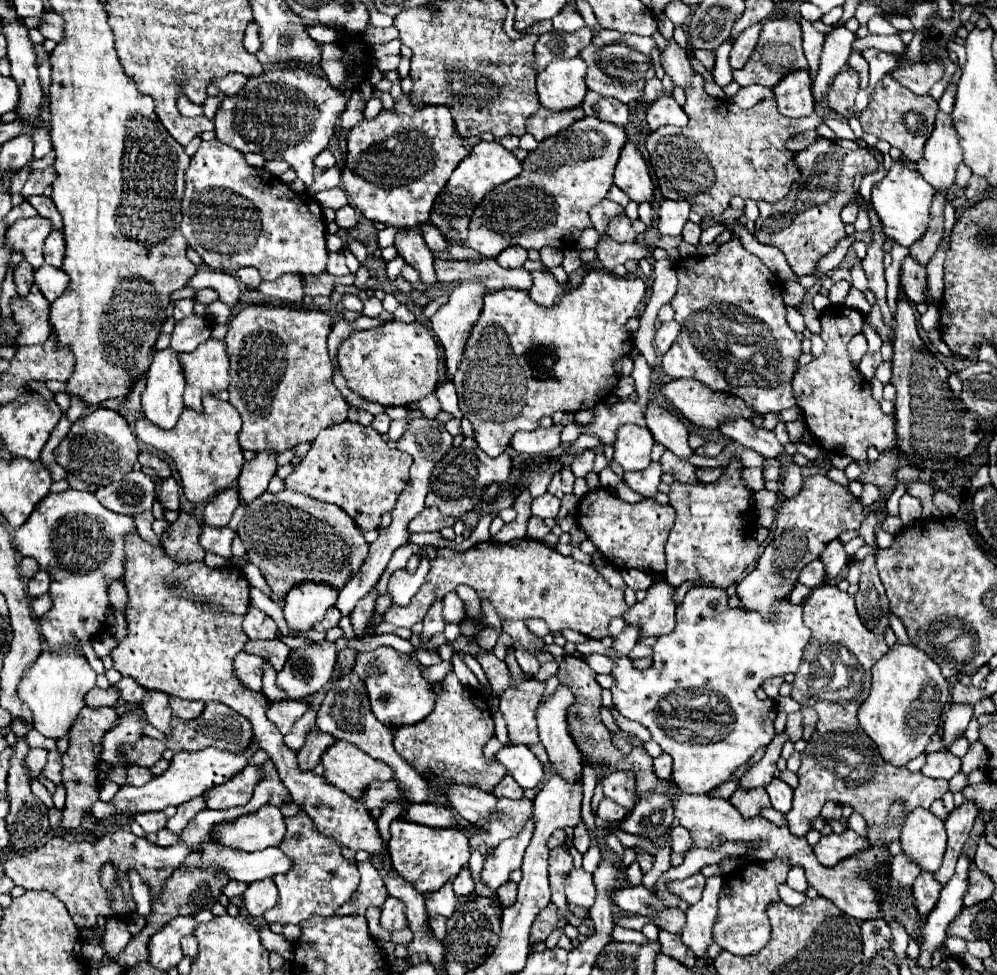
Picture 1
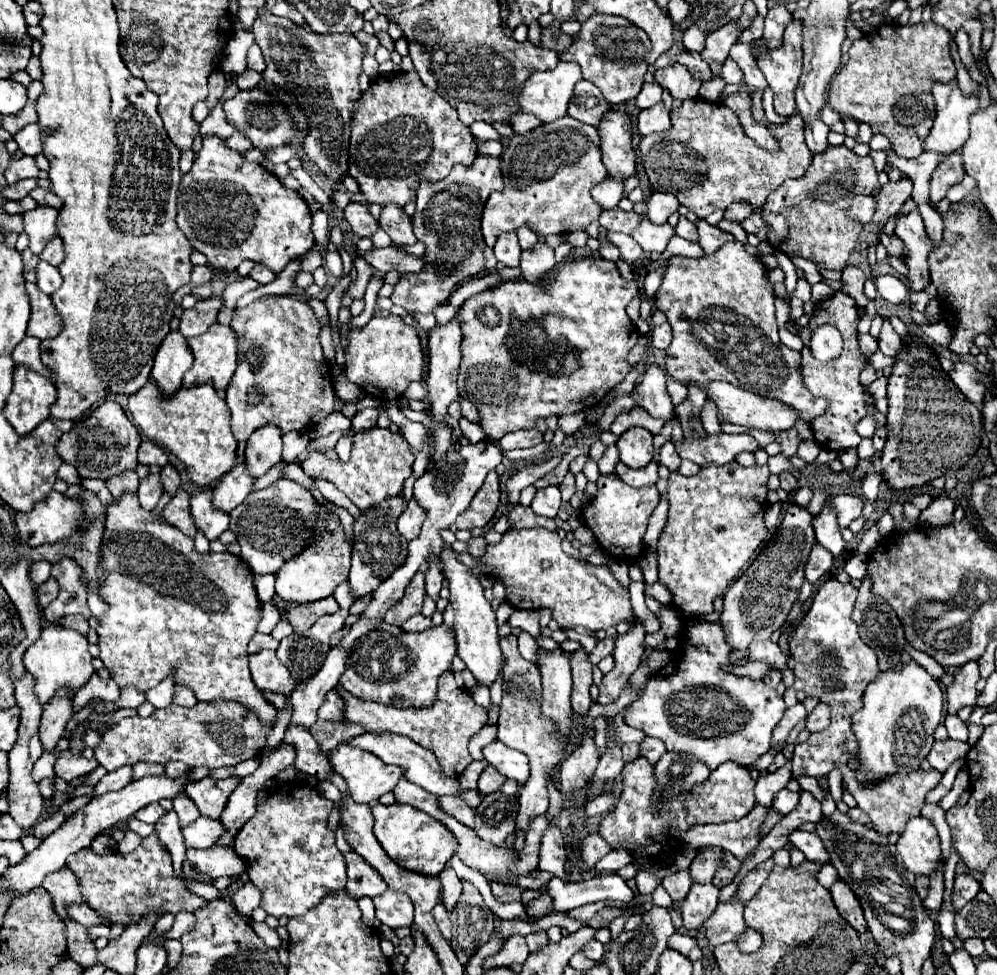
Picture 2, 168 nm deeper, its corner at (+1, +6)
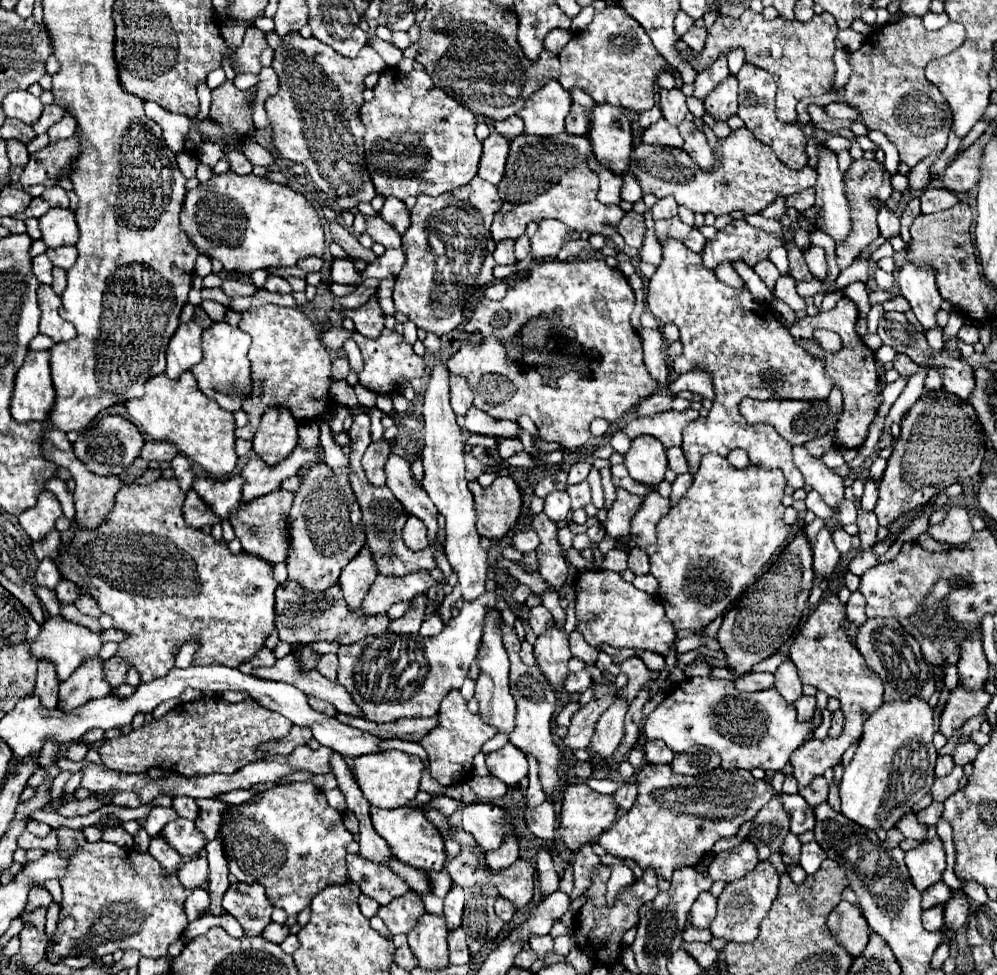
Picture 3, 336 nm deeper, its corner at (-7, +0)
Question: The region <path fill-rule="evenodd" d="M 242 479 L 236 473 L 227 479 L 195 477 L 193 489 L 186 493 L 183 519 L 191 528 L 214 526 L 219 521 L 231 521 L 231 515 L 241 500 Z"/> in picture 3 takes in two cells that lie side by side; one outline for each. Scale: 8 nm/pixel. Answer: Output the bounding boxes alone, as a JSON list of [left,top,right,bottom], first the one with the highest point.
[[193,473,242,521],[183,489,219,529]]

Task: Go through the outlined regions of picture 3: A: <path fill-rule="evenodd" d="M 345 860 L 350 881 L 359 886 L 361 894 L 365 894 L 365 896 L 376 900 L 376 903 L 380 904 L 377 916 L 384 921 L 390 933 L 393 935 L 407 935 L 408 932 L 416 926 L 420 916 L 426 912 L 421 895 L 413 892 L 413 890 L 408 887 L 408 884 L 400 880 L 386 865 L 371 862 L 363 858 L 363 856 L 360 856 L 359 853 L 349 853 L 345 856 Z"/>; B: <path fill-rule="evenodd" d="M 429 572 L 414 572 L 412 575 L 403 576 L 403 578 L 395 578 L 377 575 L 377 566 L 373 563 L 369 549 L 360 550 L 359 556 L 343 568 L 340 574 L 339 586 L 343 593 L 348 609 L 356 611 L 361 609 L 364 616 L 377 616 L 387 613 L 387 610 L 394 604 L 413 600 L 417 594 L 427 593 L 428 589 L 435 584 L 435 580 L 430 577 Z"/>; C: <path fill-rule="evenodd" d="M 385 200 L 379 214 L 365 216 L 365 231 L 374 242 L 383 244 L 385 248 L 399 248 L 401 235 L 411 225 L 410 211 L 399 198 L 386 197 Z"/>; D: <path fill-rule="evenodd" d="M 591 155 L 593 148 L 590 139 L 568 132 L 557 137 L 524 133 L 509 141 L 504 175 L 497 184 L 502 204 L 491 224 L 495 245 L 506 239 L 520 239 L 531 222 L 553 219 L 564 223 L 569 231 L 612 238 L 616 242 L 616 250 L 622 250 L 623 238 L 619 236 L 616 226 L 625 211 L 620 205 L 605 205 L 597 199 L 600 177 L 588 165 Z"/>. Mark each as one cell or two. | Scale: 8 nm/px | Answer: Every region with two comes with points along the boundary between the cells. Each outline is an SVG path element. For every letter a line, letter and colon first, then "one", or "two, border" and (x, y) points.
A: two, border (410, 889), (385, 905), (380, 906)
B: two, border (377, 575), (361, 601), (361, 608)
C: two, border (380, 214), (385, 221), (401, 234)
D: one

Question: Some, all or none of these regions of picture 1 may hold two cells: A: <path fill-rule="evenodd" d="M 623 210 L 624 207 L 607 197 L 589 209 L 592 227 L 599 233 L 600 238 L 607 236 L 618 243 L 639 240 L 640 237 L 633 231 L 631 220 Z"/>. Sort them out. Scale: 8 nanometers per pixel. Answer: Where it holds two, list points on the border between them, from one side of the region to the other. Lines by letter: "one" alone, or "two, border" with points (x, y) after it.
A: two, border (622, 212), (614, 215), (608, 221), (607, 235)

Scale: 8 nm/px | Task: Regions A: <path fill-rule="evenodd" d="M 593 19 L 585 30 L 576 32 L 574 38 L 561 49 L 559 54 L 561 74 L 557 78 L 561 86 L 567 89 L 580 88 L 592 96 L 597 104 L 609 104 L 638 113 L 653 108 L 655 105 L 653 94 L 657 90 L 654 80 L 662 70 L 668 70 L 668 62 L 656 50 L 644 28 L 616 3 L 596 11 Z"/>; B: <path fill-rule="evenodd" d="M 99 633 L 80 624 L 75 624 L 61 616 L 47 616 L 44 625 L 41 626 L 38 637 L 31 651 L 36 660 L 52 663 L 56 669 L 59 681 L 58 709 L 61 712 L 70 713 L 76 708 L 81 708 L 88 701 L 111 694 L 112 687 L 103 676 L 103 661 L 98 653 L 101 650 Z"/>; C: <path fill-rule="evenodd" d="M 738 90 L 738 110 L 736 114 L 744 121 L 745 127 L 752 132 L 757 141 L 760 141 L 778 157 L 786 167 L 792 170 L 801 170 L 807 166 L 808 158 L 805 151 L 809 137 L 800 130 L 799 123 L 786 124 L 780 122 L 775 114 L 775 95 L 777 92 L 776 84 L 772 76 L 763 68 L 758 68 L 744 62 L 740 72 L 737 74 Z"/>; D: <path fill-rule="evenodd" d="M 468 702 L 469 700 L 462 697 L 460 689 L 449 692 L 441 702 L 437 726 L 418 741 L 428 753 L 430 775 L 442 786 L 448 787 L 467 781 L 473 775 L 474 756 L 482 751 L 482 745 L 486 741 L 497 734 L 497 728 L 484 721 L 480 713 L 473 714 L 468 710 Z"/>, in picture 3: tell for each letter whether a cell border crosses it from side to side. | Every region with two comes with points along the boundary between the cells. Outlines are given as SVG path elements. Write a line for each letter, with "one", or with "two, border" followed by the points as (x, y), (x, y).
A: one
B: two, border (96, 654), (89, 661), (78, 667), (63, 682), (59, 683)
C: one
D: one

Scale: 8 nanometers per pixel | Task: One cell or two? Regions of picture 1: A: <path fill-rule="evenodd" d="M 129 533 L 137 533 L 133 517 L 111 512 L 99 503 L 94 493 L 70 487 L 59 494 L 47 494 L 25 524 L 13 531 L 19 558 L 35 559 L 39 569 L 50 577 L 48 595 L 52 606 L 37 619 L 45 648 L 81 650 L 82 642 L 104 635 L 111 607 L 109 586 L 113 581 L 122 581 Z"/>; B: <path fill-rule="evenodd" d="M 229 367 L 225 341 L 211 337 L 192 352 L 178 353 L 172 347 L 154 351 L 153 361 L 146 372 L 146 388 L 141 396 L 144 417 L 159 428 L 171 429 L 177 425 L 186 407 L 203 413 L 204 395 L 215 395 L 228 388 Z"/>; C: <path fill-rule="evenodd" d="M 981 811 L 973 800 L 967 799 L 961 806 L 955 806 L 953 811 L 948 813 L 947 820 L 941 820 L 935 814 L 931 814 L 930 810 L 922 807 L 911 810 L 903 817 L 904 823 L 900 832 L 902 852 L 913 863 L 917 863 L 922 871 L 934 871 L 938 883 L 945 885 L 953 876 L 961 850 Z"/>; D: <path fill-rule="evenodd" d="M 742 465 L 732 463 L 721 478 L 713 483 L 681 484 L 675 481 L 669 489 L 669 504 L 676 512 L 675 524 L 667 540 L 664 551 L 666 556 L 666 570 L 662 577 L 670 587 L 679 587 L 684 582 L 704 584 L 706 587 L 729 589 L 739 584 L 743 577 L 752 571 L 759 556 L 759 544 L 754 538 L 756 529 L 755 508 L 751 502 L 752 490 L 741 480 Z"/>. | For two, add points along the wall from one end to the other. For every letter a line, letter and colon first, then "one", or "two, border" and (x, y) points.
A: one
B: two, border (178, 353), (177, 357), (185, 384), (182, 394), (185, 407)
C: two, border (944, 820), (943, 824), (947, 837), (946, 846), (941, 863), (935, 871)
D: one

